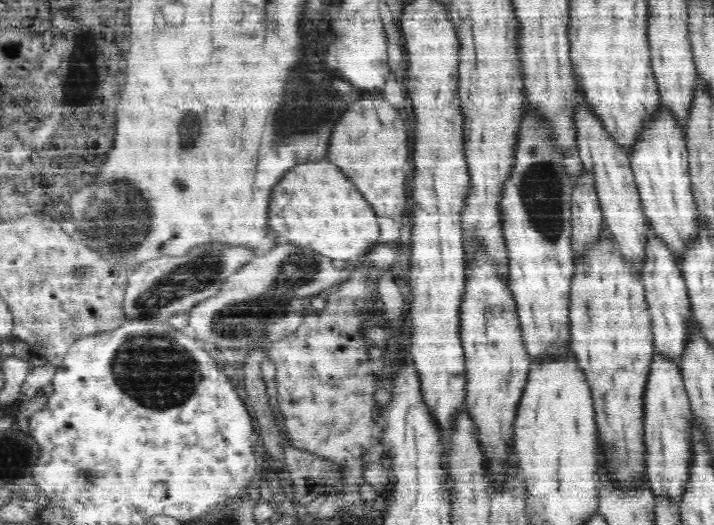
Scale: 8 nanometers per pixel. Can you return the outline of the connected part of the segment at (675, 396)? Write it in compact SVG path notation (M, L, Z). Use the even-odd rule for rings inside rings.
M654 352L643 405L644 442L646 443L647 484L656 498L679 504L692 464L692 410L679 364Z

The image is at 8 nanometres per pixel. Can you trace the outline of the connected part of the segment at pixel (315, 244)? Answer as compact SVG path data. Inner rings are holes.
M327 158L294 166L272 190L268 222L288 242L306 246L332 260L347 260L368 252L380 236L374 207Z

